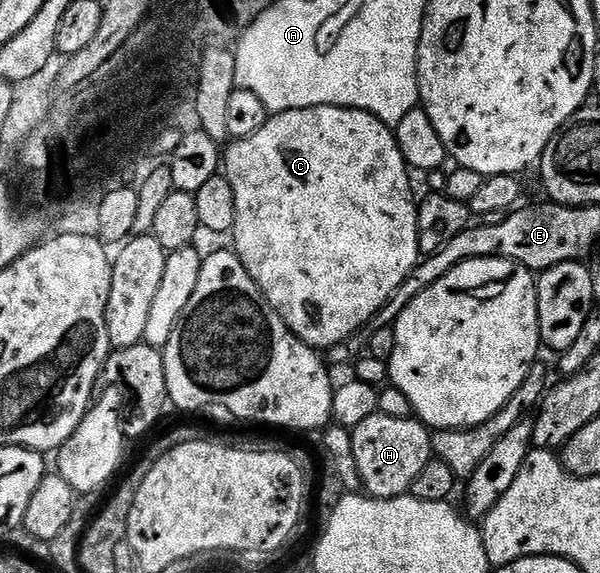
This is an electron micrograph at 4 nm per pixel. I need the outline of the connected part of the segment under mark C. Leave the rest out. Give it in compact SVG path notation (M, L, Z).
M307 107L273 114L266 121L266 125L258 129L258 133L227 144L222 155L222 174L234 193L231 246L244 266L244 271L256 284L257 292L261 296L264 294L263 302L307 347L327 349L339 343L348 343L351 335L363 323L364 326L371 324L372 318L379 313L382 305L386 305L386 301L399 289L402 281L410 277L410 273L422 258L416 216L418 203L417 200L412 200L412 183L408 180L410 168L398 149L395 130L389 124L378 121L378 117L370 113L353 107Z

